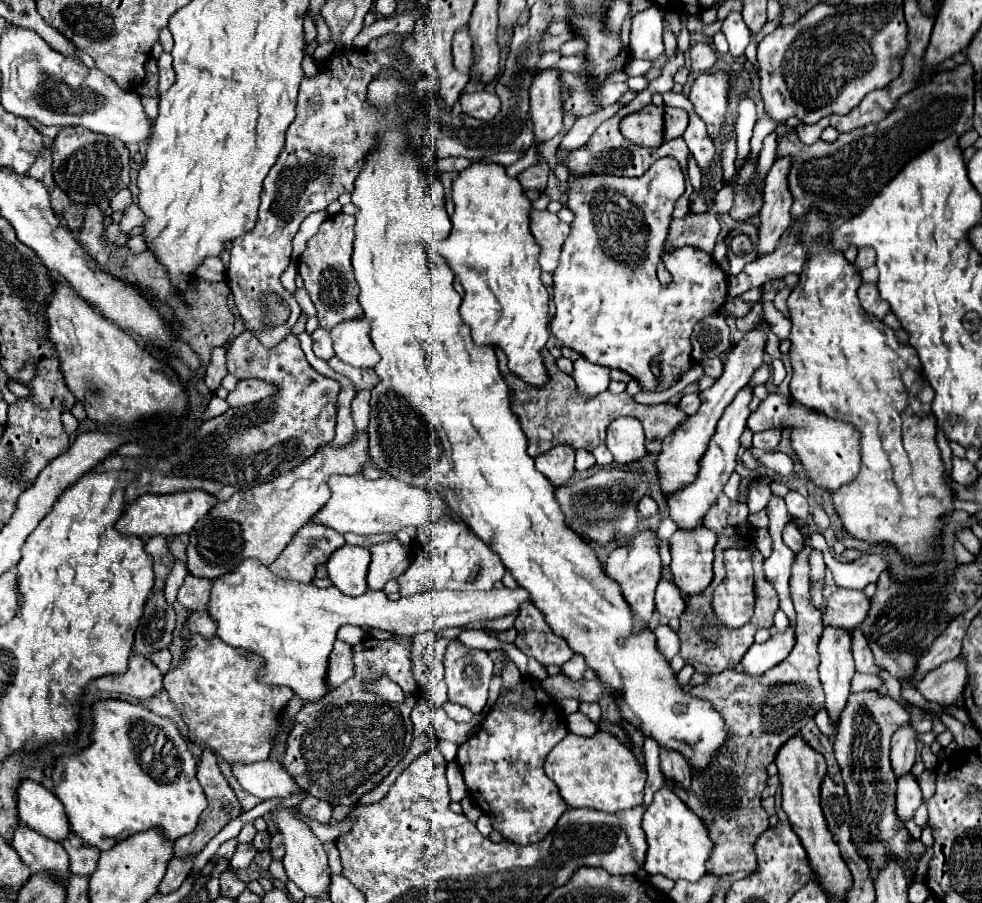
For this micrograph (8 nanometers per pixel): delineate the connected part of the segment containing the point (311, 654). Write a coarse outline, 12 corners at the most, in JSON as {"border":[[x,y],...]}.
{"border":[[256,559],[212,581],[218,637],[260,681],[320,701],[342,625],[412,637],[494,621],[514,591],[390,601],[278,579]]}

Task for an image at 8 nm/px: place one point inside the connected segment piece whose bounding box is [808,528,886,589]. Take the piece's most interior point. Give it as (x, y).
(857, 574)

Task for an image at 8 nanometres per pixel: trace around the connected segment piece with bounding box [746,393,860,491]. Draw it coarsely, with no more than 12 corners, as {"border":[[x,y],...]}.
{"border":[[770,393],[746,425],[790,427],[808,477],[836,491],[860,471],[860,433]]}

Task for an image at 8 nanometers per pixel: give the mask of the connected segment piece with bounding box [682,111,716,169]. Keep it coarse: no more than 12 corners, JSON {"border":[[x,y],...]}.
{"border":[[690,111],[684,131],[688,149],[698,167],[710,169],[716,147],[706,133],[704,121]]}

